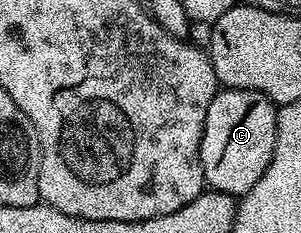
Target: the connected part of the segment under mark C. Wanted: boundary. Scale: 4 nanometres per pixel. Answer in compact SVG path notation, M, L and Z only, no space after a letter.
M221 88L206 111L200 144L204 180L217 193L243 195L262 179L276 146L277 104L256 89Z

